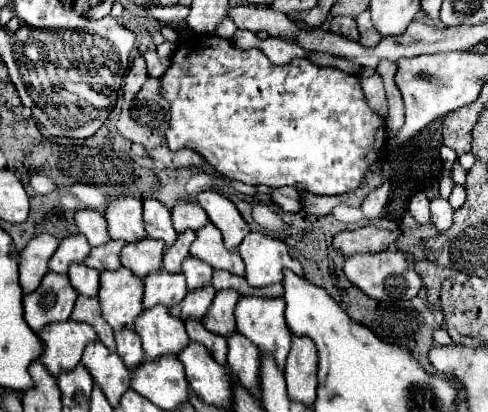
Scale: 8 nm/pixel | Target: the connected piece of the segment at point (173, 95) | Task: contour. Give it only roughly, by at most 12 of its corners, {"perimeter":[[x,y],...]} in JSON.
{"perimeter":[[217,35],[159,79],[171,151],[355,191],[385,149],[359,77]]}

